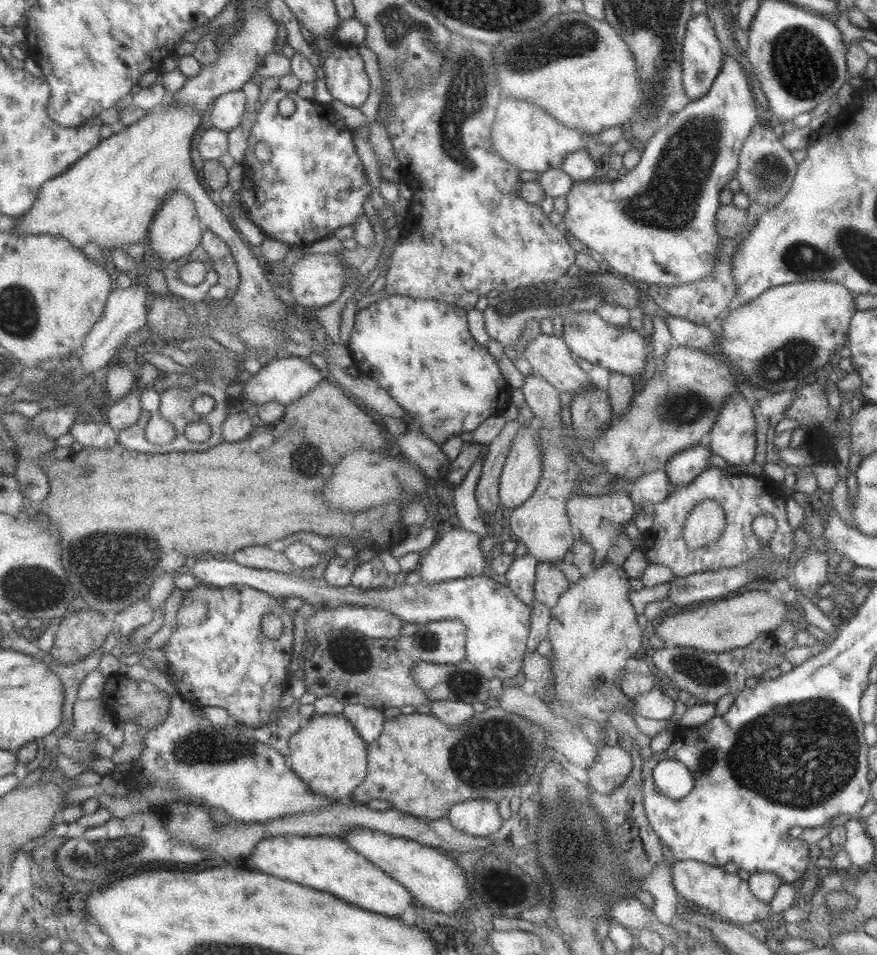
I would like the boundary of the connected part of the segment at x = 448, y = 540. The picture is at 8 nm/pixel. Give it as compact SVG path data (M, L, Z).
M447 528L445 533L439 537L437 543L435 543L429 550L428 555L421 560L421 566L419 574L421 575L420 581L423 583L443 583L447 580L473 578L485 574L485 568L487 568L486 554L481 552L481 535L473 533L471 531L454 528Z

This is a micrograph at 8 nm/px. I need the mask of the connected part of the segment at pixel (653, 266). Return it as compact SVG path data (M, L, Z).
M722 47L721 51L723 51L721 70L717 72L717 76L715 76L715 80L713 80L713 84L711 84L709 90L698 99L690 100L679 112L673 115L673 118L665 126L661 127L661 129L649 138L646 144L641 147L641 160L639 160L638 164L632 170L629 170L625 176L613 181L608 181L599 176L590 181L576 182L569 195L566 196L568 208L563 214L563 222L560 226L576 238L579 238L587 249L599 253L603 260L607 262L612 272L624 278L633 278L635 283L639 281L642 286L677 286L677 284L701 280L711 274L713 264L715 264L715 256L717 256L717 251L720 250L720 246L718 245L721 243L722 238L716 235L714 228L715 214L720 206L718 192L726 189L728 183L736 178L738 156L742 144L745 142L745 138L747 138L752 126L760 122L757 118L759 108L751 91L744 66L740 62L737 62L733 56L729 57L725 48Z

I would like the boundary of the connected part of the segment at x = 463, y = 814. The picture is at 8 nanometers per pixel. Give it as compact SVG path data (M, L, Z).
M471 799L456 804L448 817L453 827L482 840L500 831L506 821L499 812L497 801L487 799Z

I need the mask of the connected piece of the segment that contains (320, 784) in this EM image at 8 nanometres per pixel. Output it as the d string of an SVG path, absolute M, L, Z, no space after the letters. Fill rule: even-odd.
M314 714L305 722L304 727L290 738L290 749L291 767L316 794L349 800L367 779L368 742L344 714Z

